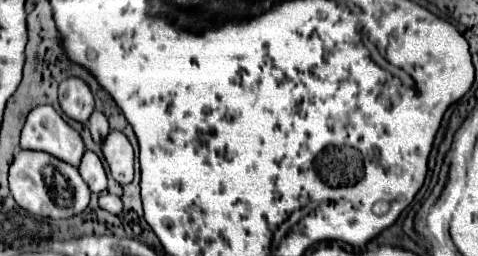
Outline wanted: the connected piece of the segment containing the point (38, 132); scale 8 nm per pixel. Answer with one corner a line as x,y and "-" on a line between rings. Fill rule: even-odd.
40,105
30,111
22,129
20,147
52,153
72,165
80,165
84,155
84,141
80,133
72,129
52,105

